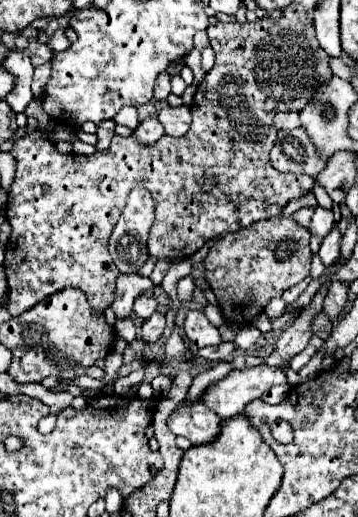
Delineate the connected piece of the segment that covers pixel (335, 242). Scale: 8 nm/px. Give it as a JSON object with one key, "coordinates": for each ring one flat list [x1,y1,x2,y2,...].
{"coordinates":[[333,227,333,231,323,239,321,249,319,249,319,257,323,261,323,265,333,265,335,259,339,257,339,249,341,249,341,231,337,227]]}

